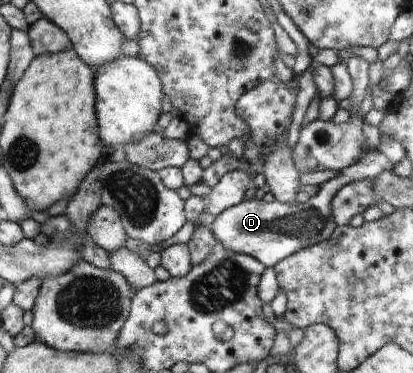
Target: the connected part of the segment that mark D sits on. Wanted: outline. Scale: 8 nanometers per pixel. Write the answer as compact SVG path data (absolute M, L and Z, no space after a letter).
M367 151L358 163L339 172L338 177L319 185L318 193L304 203L281 203L277 200L266 203L256 198L243 201L220 213L208 228L214 238L229 251L250 255L267 267L275 268L290 255L306 247L326 243L331 238L338 227L333 215L333 201L342 187L363 178L374 180L382 171L394 167L386 155L378 151Z

